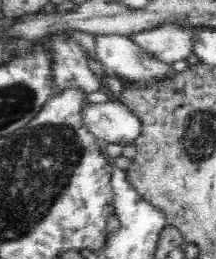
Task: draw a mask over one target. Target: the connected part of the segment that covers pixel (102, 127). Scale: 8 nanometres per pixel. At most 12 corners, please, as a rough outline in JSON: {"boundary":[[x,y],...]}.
{"boundary":[[113,97],[86,102],[84,126],[102,144],[133,144],[140,119]]}

